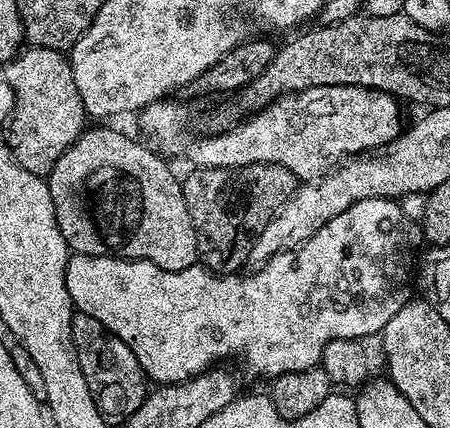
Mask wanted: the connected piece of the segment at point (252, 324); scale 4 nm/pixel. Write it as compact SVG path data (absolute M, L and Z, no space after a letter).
M368 198L367 201L356 202L355 205L351 205L350 209L344 210L343 213L339 213L338 216L333 217L331 221L327 223L327 225L323 226L322 229L317 230L316 233L314 233L311 238L308 239L308 241L301 244L298 248L291 251L280 251L276 257L270 259L268 263L264 264L264 266L258 270L261 272L259 272L258 275L250 281L250 283L248 283L248 281L245 279L240 279L242 277L240 274L214 273L204 265L194 265L192 267L188 267L187 269L183 269L182 271L164 271L163 269L159 269L159 265L148 263L142 259L118 259L112 255L78 255L76 253L70 254L69 264L65 270L65 280L67 281L67 293L71 297L74 308L76 308L80 314L90 315L94 321L96 321L102 328L104 328L106 332L108 332L108 334L116 335L117 338L122 339L122 341L131 349L131 353L135 353L135 357L139 361L139 365L143 368L143 370L145 370L146 376L148 376L148 378L152 380L154 384L164 385L166 383L183 383L187 379L193 379L196 377L196 375L202 375L204 371L210 370L210 368L212 368L214 365L220 364L217 363L220 361L220 359L227 359L229 357L235 356L241 357L246 367L251 372L263 377L267 377L267 379L274 379L282 376L283 373L303 372L316 368L320 364L323 349L325 349L326 345L333 340L356 339L359 341L362 339L367 339L367 336L369 335L373 335L375 333L380 334L381 332L384 332L388 321L391 321L391 318L395 317L395 315L399 313L400 309L403 309L403 306L409 303L409 300L413 297L413 292L411 292L411 283L413 281L414 284L415 281L415 263L413 267L411 260L414 259L415 253L419 245L422 246L422 243L423 236L421 233L420 224L416 220L409 219L406 214L403 213L400 204L396 200L385 198Z

